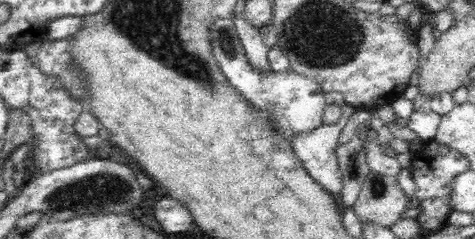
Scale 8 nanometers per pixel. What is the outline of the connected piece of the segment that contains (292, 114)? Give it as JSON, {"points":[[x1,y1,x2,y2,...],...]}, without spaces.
{"points":[[215,16,213,18,213,22,209,26,209,44,211,44,211,54,213,54,215,62,219,64,219,68,223,70,223,74,231,80,231,84,235,88,239,88,263,112,265,112,267,102,273,104,273,108,281,116,281,126,277,128,277,132,281,132,285,138,289,138,289,132,307,132,311,128,323,126,321,118,323,118,327,92,321,90,321,86,317,82,313,82,305,76,299,76,297,72,283,72,283,74,275,72,275,78,267,78,263,82,247,58,247,50,241,42,241,34,237,30,235,16]]}

